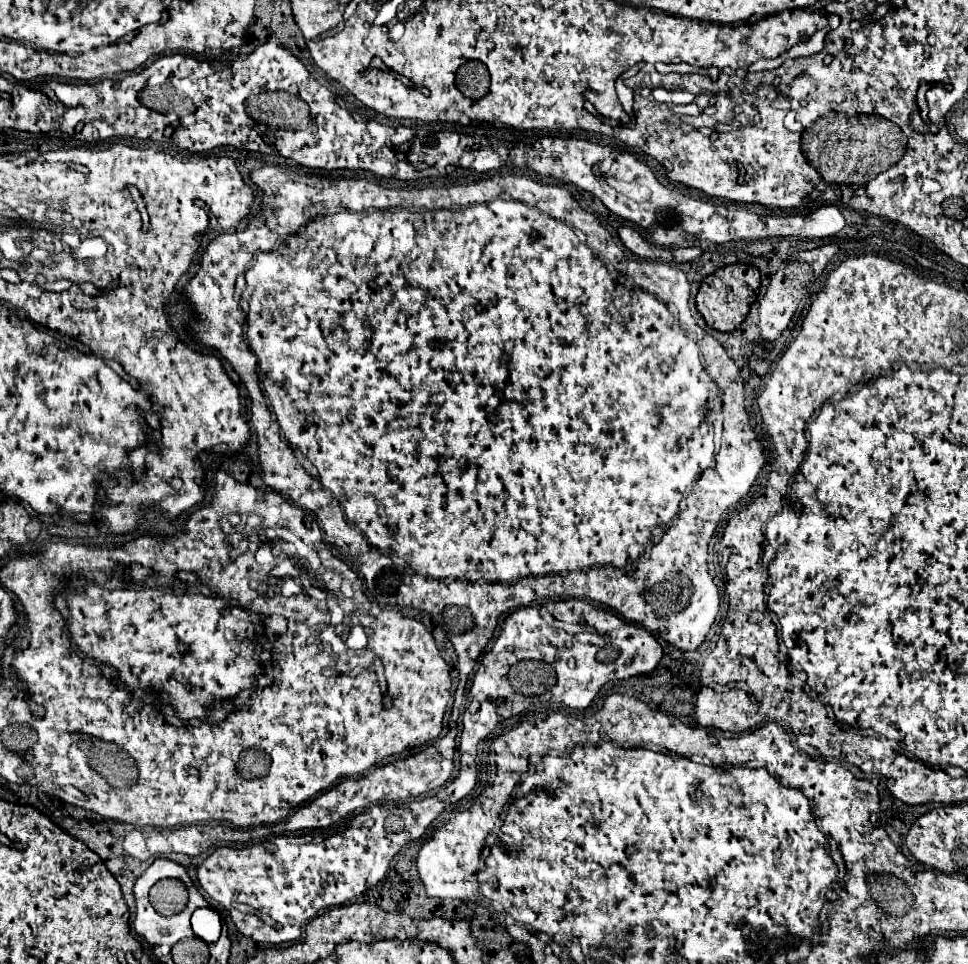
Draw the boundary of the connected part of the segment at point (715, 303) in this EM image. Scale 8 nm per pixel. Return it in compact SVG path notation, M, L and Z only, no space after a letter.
M737 263L727 265L711 273L703 279L701 289L697 293L697 311L703 315L705 323L717 331L735 331L747 317L751 303L757 299L761 285L761 273L753 265Z

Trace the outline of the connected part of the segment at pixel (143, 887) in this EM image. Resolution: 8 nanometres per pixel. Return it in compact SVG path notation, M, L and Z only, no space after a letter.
M155 859L153 865L135 881L135 887L133 887L133 895L135 895L135 901L139 901L139 905L147 905L147 893L149 889L161 879L161 877L181 877L181 881L187 885L187 891L191 893L191 877L187 875L185 867L175 863L175 861L169 861L169 859Z

